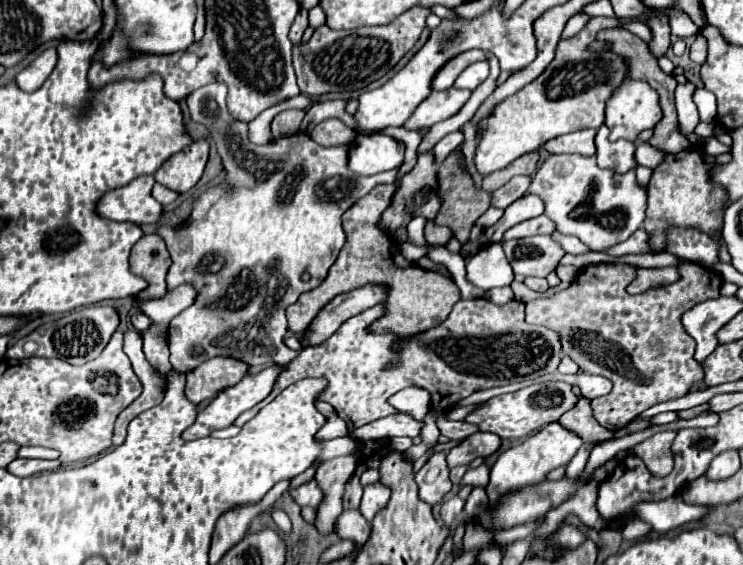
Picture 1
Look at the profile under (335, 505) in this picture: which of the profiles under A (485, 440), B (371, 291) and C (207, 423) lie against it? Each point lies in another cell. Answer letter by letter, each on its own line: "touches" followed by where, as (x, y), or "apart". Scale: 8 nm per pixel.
A: touches (470, 435)
B: touches (345, 321)
C: touches (262, 399)

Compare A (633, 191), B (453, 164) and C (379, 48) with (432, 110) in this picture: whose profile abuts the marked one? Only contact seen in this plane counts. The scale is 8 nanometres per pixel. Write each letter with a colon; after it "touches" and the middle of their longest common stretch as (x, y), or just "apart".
A: apart
B: apart
C: apart

